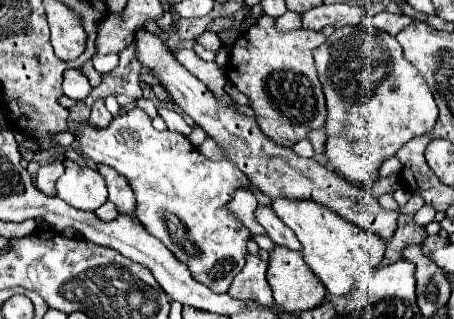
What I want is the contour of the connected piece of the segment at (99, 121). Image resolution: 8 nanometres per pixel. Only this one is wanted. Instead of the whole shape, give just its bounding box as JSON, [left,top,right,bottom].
[88,99,112,129]

